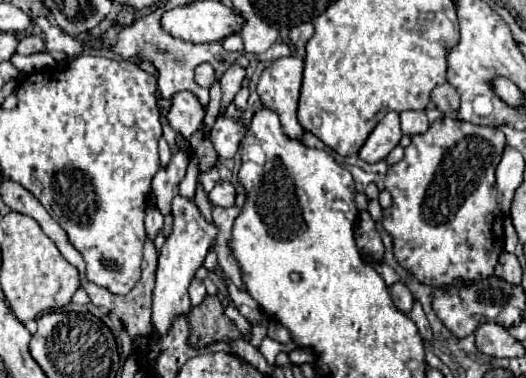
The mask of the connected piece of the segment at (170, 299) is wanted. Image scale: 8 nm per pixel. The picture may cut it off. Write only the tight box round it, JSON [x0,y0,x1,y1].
[151,195,217,335]

